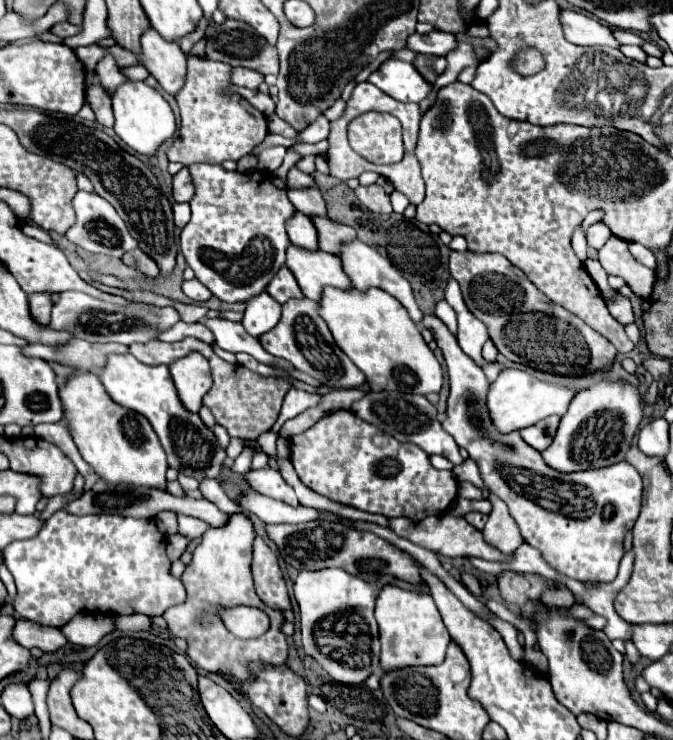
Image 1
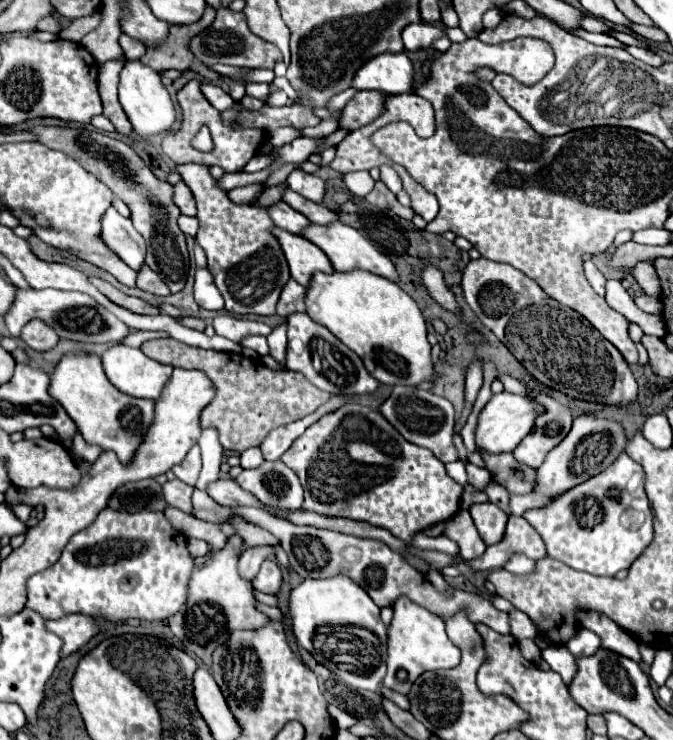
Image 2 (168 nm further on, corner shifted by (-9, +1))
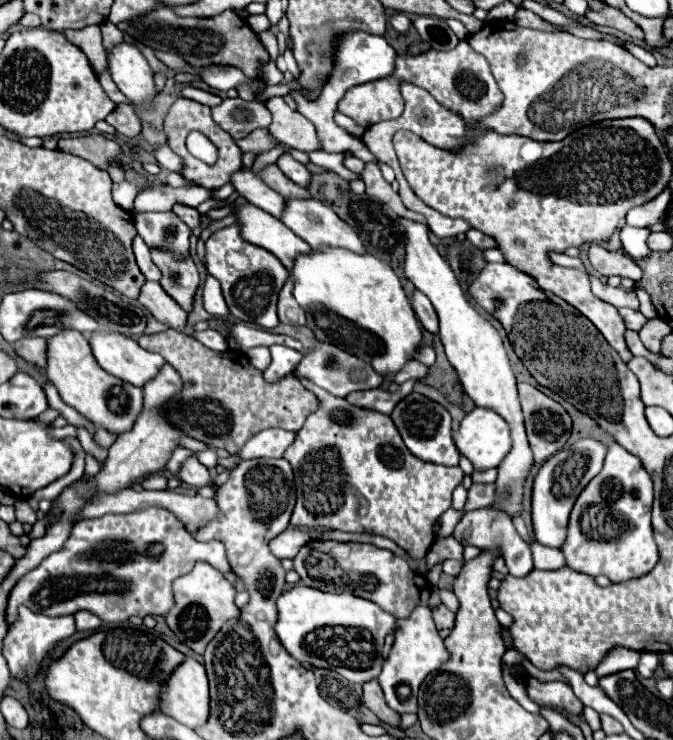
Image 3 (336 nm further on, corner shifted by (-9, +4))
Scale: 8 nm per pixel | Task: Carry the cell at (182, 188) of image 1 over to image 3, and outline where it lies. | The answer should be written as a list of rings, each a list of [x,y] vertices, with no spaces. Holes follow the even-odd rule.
[[[176,204],[172,212],[176,212],[176,216],[178,216],[190,230],[194,230],[196,226],[200,226],[200,214],[198,214],[196,208],[186,208],[186,206],[182,206],[182,204]]]

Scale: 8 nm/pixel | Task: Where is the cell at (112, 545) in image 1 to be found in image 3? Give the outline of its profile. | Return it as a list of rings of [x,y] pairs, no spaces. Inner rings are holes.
[[[144,508],[130,514],[104,514],[102,518],[94,520],[80,520],[74,524],[70,538],[64,546],[44,558],[40,566],[24,574],[8,596],[6,606],[6,622],[12,626],[16,622],[16,608],[28,606],[36,614],[46,616],[68,616],[76,614],[78,610],[94,612],[104,622],[124,622],[130,616],[164,616],[172,608],[172,582],[184,574],[188,574],[198,560],[212,564],[220,572],[228,572],[228,560],[224,554],[224,544],[218,540],[198,542],[190,536],[190,532],[180,524],[176,514],[164,508]],[[162,546],[158,554],[154,548]]]

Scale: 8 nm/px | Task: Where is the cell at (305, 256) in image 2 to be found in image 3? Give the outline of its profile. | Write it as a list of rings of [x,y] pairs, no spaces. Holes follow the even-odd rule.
[[[254,204],[234,206],[232,212],[240,224],[240,236],[246,242],[272,252],[286,268],[292,268],[296,254],[302,254],[310,248],[278,218],[256,208]]]

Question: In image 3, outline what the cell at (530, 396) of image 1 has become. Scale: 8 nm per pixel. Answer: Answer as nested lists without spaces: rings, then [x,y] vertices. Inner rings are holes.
[[[474,408],[464,416],[454,434],[454,444],[478,472],[498,468],[504,454],[512,448],[508,424],[494,410],[484,408]]]

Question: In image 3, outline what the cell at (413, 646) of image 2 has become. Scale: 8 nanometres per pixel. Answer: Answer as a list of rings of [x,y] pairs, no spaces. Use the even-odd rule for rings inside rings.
[[[426,606],[414,608],[410,618],[398,620],[398,630],[394,636],[394,646],[390,650],[388,660],[382,666],[378,682],[384,692],[386,704],[398,714],[416,714],[418,712],[418,688],[422,680],[436,668],[440,668],[448,660],[448,650],[444,648],[444,640],[438,636],[438,630],[432,620],[432,612]]]

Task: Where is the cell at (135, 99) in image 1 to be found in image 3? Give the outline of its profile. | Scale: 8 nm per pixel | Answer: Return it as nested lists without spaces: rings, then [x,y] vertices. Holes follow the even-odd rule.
[[[130,42],[112,46],[112,50],[108,50],[108,68],[112,80],[130,102],[140,106],[154,100],[154,76],[138,46]]]

